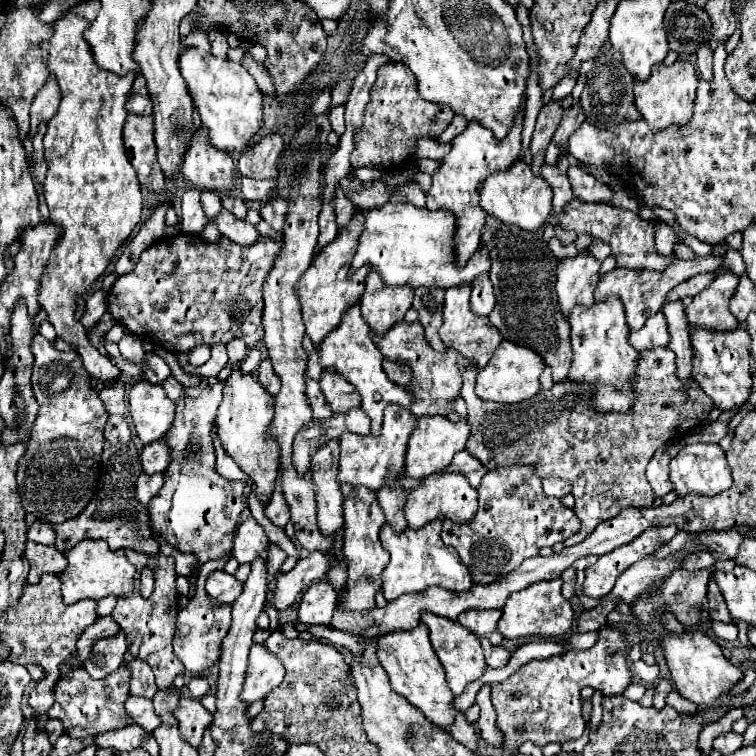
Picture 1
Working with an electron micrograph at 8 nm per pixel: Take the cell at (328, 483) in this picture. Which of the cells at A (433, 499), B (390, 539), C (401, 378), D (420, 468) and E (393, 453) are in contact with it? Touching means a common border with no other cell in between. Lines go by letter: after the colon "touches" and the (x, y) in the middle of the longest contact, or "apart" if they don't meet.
A: apart
B: apart
C: apart
D: apart
E: touches (338, 463)

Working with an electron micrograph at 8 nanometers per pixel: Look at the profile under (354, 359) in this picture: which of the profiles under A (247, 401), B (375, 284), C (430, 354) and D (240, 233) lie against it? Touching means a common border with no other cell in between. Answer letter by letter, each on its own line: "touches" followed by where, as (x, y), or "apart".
A: apart
B: touches (363, 317)
C: touches (376, 345)
D: apart

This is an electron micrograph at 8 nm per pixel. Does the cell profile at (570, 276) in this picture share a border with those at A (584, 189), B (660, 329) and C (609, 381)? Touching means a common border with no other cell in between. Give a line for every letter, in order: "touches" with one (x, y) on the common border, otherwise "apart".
A: apart
B: apart
C: touches (579, 306)

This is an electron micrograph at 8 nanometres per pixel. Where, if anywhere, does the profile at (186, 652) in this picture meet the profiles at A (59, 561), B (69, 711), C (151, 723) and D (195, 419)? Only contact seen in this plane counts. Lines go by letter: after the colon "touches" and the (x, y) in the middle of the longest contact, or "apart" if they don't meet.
A: apart
B: apart
C: apart
D: touches (210, 560)

